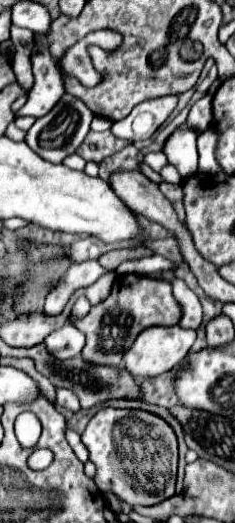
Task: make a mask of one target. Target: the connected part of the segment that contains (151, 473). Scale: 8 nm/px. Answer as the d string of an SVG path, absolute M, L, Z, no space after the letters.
M101 408L89 420L81 440L97 466L95 482L101 492L115 492L129 506L153 506L175 494L179 446L175 430L161 416L147 410Z

